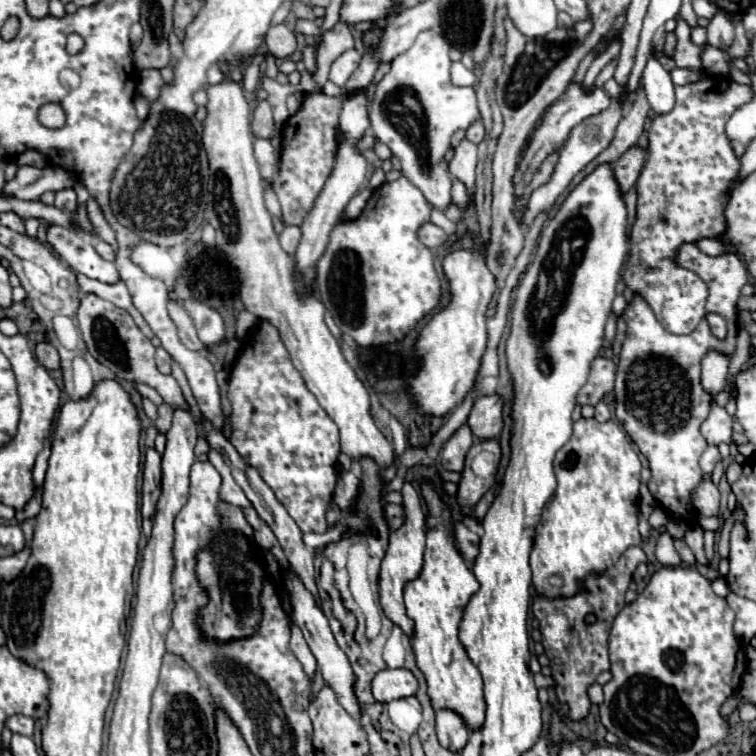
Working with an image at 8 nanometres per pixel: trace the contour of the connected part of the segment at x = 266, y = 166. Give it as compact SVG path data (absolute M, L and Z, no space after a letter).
M255 138L255 144L253 144L253 152L255 152L255 158L259 162L259 170L261 170L261 178L267 180L267 182L273 182L275 174L277 174L277 154L275 154L275 148L271 146L269 140L259 140Z

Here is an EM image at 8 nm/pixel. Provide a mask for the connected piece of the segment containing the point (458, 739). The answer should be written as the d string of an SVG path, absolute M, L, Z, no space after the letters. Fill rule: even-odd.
M453 710L437 712L437 738L447 750L457 752L457 750L465 748L465 744L469 740L469 732L471 732L469 726L457 712L453 712Z

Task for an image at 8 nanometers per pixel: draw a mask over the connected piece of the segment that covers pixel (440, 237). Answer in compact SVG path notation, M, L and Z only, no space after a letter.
M429 222L419 230L419 240L423 240L423 244L429 246L429 248L437 248L437 246L445 244L449 240L449 236L439 226Z

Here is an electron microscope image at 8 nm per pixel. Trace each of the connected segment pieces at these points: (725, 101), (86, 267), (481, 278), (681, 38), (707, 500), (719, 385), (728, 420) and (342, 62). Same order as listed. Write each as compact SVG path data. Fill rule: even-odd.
M703 74L699 82L691 82L685 86L675 86L677 104L671 112L663 116L655 116L649 130L649 146L647 146L647 162L635 184L637 190L637 216L631 228L631 246L629 260L623 272L625 284L639 294L655 312L657 320L671 334L689 334L697 328L699 320L705 318L705 302L707 302L707 286L705 282L691 270L681 268L675 262L675 254L681 244L695 244L699 238L719 238L725 234L725 206L731 198L733 188L737 186L735 178L739 174L741 162L735 156L731 142L725 134L725 124L731 114L749 104L753 100L753 88L747 84L737 84L729 78L719 80L715 76Z
M51 226L47 232L47 242L75 272L105 284L119 282L119 272L115 264L103 260L85 234L79 236L79 232L71 228Z
M463 238L453 244L451 254L443 260L443 272L451 284L451 302L421 330L417 348L419 356L423 356L423 368L419 368L415 380L411 380L411 394L415 396L419 410L435 416L451 412L475 384L481 356L487 346L485 312L495 292L495 278L487 272L485 250L479 240L475 242L473 238Z
M675 16L677 20L677 48L673 54L673 60L679 68L687 68L687 70L695 70L695 42L691 40L691 26L681 18Z
M711 480L699 484L693 496L693 506L699 516L717 516L719 514L719 490Z
M709 352L703 358L703 388L711 392L713 396L719 394L725 388L725 378L727 378L727 366L729 366L729 356L719 354L719 352Z
M713 402L707 420L701 424L701 432L709 444L715 444L715 446L719 446L721 442L731 444L731 434L733 434L731 426L733 426L733 418L727 414L725 408Z
M347 50L343 52L331 66L331 72L329 72L329 80L337 86L345 86L345 82L349 80L351 72L355 72L355 68L359 66L359 60L361 60L361 54L357 50Z

